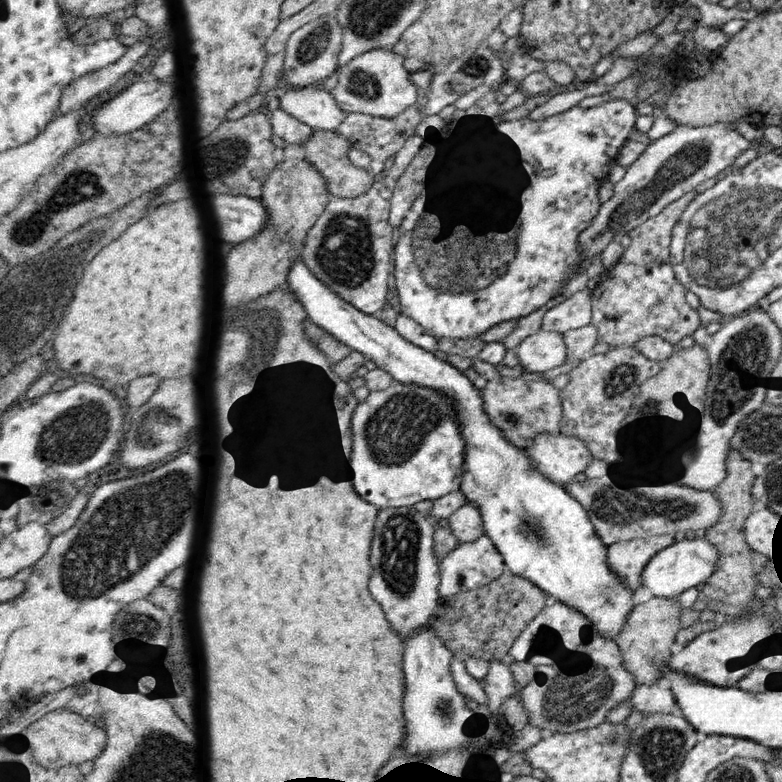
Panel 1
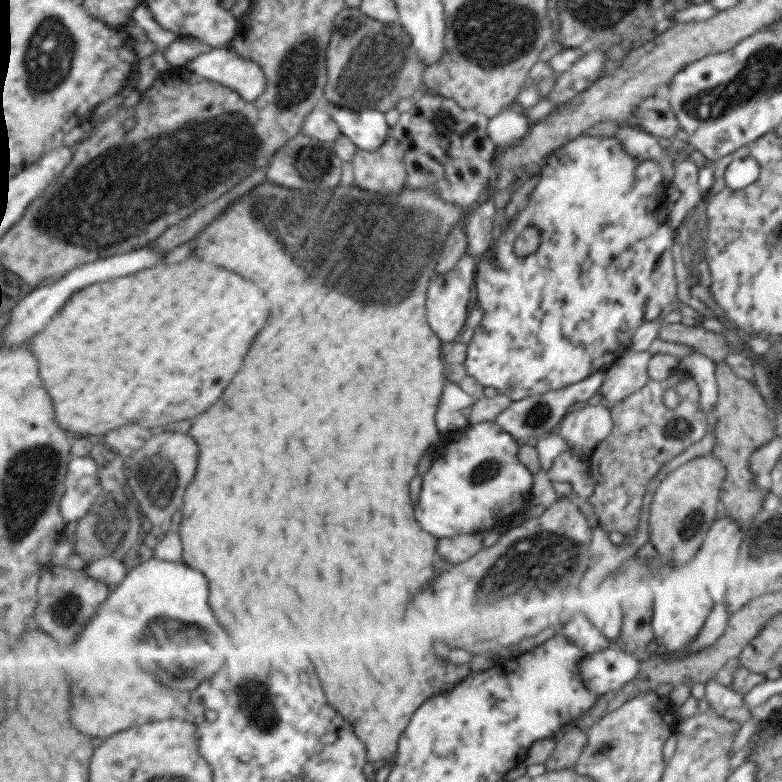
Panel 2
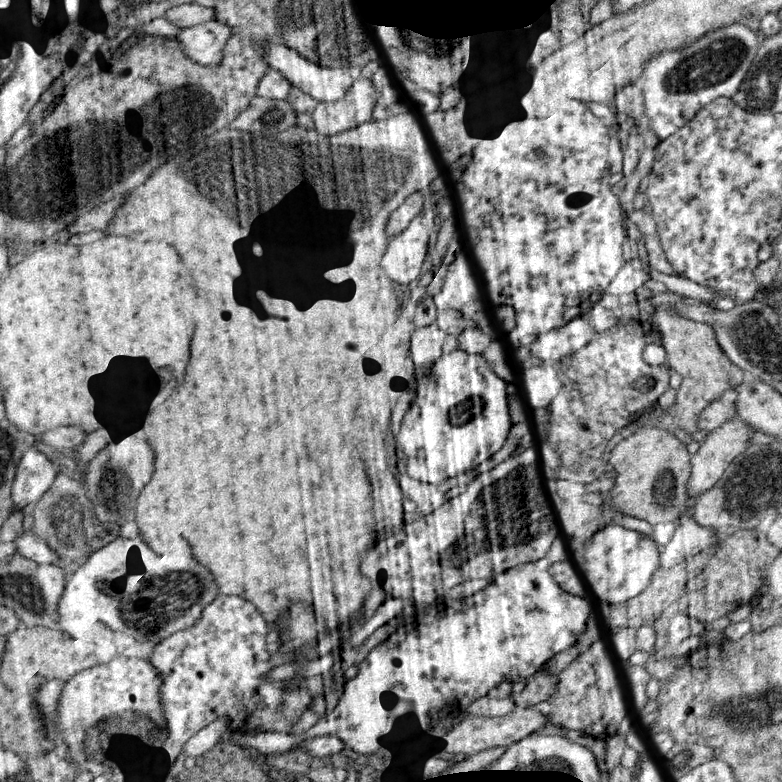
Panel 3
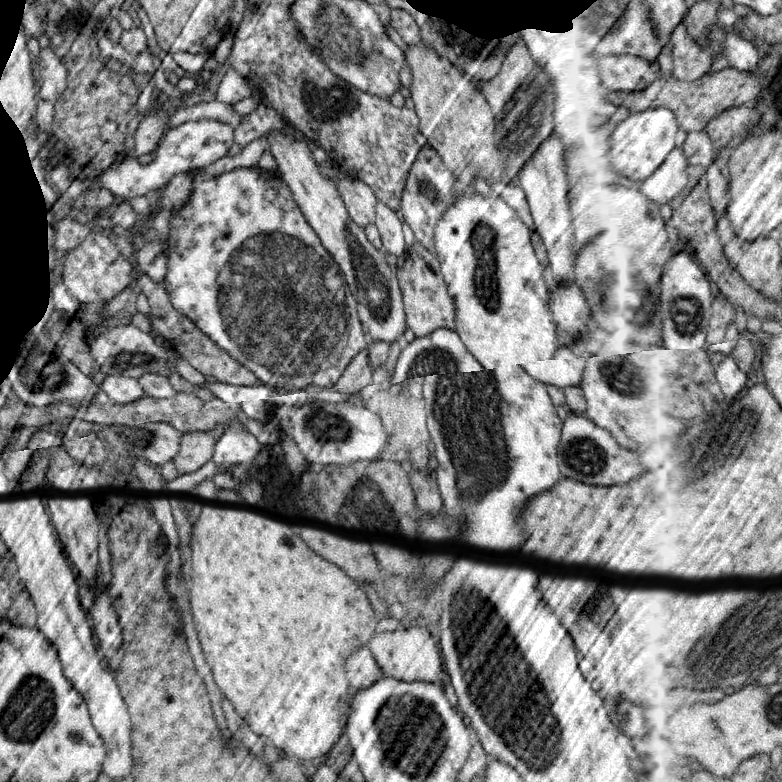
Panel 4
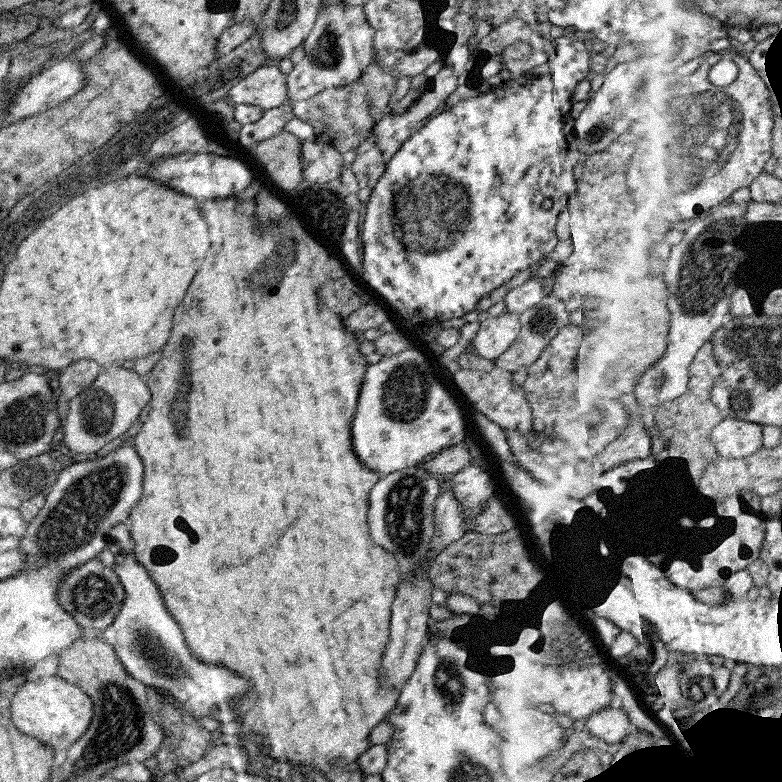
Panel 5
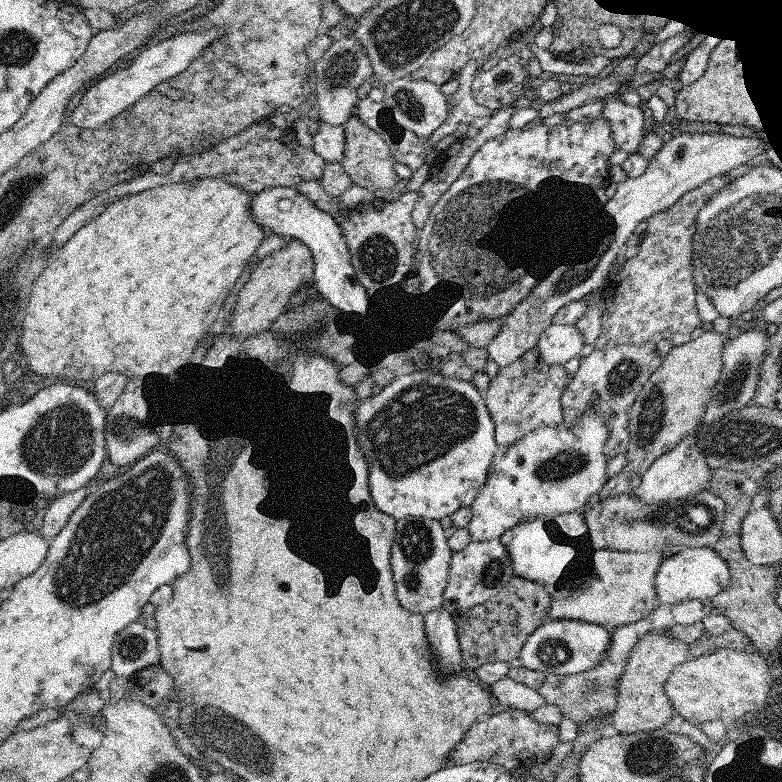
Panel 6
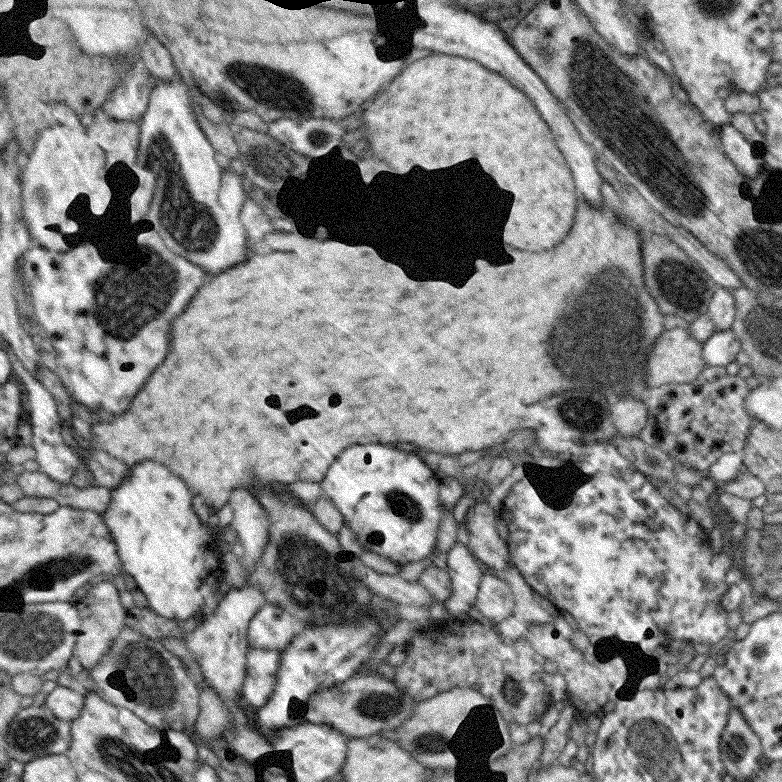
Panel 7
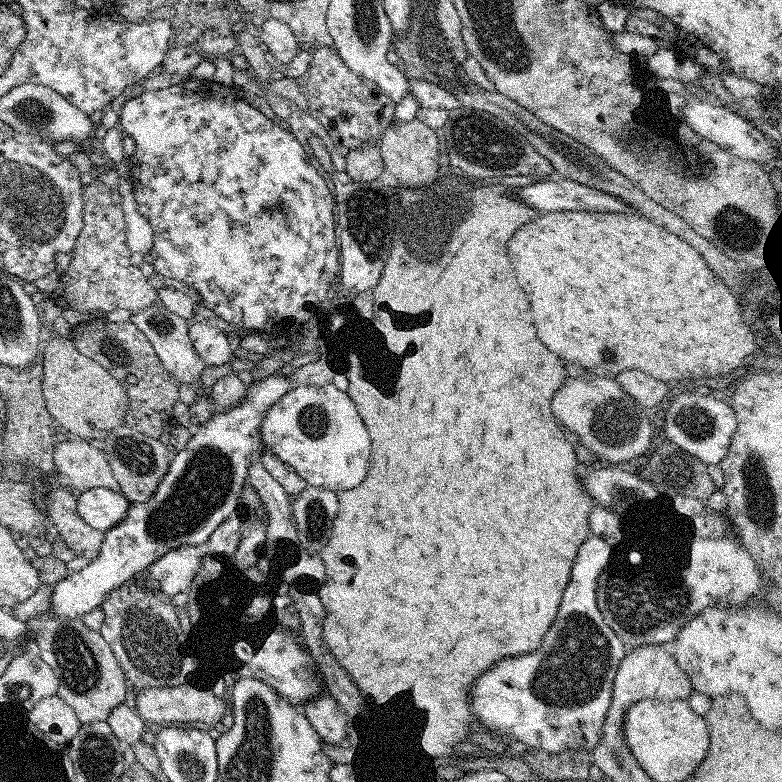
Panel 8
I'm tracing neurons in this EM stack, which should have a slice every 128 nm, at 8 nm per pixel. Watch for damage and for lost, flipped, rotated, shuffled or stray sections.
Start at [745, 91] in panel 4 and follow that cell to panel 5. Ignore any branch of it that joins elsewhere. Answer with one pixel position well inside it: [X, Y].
[683, 444]

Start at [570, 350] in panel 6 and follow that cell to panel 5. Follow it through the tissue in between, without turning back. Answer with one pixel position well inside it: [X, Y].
[495, 338]

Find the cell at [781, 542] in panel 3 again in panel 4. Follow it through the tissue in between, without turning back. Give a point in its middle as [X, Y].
[623, 73]

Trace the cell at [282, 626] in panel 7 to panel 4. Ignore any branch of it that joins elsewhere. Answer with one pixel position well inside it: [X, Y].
[620, 395]

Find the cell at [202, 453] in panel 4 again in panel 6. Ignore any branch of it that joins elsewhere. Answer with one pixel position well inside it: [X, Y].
[329, 145]

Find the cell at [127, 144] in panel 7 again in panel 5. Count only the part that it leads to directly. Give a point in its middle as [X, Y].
[123, 732]

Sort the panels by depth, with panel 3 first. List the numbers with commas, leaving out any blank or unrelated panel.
3, 2, 7, 8, 5, 1, 6, 4

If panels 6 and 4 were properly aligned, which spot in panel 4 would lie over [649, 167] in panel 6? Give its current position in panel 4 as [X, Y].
[250, 111]

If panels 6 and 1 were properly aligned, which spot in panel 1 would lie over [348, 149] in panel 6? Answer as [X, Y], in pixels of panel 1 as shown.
[309, 148]

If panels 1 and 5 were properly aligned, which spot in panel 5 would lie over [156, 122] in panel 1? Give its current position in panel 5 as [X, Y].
[99, 92]

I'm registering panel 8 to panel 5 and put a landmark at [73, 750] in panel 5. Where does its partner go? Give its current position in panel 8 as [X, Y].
[655, 776]

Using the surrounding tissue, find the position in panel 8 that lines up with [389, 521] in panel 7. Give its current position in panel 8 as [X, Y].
[292, 433]

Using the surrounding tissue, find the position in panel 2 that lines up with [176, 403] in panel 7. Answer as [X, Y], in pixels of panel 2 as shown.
[361, 696]

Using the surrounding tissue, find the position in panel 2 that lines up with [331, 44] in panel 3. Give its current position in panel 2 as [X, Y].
[361, 77]

